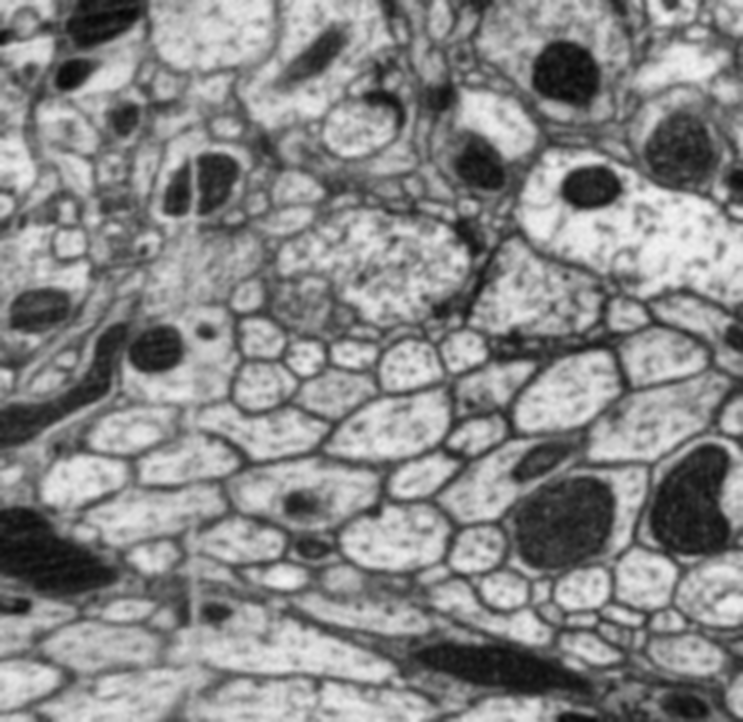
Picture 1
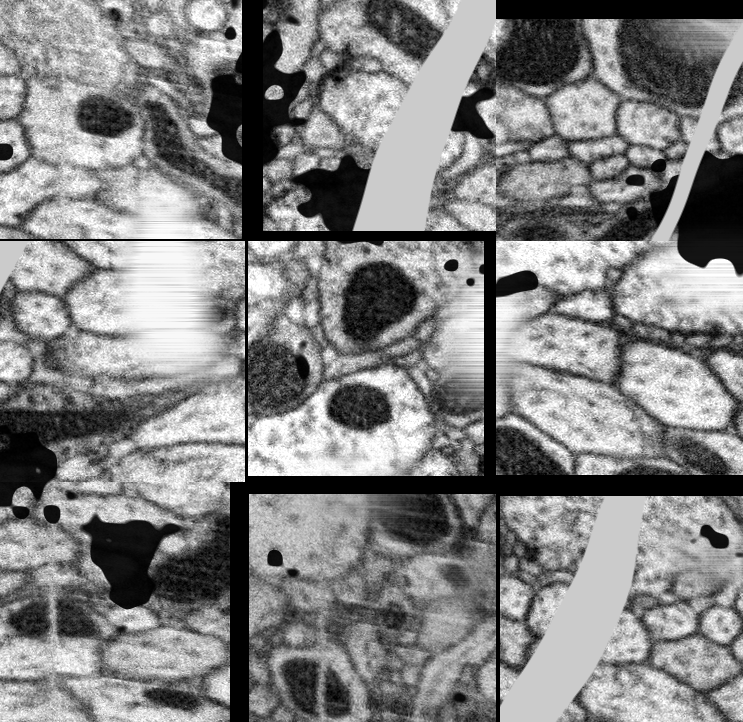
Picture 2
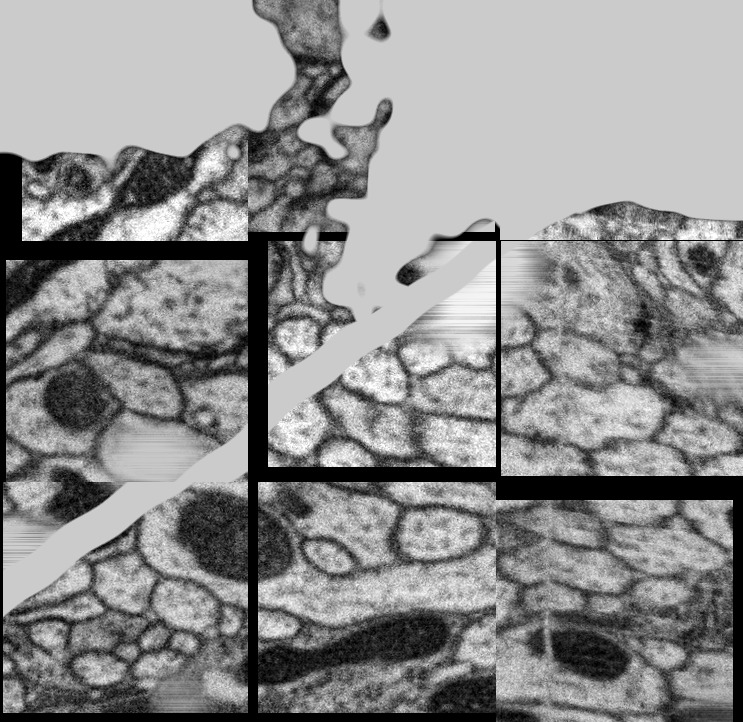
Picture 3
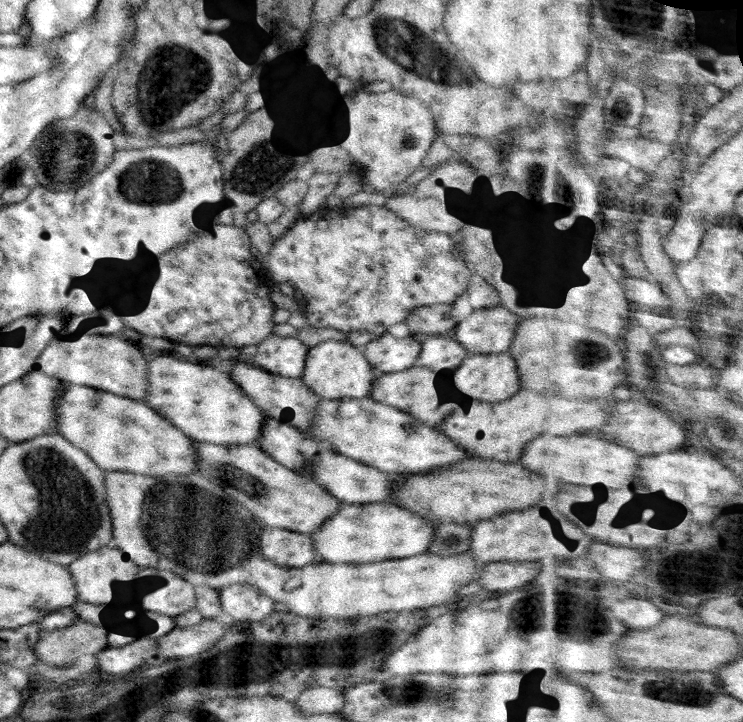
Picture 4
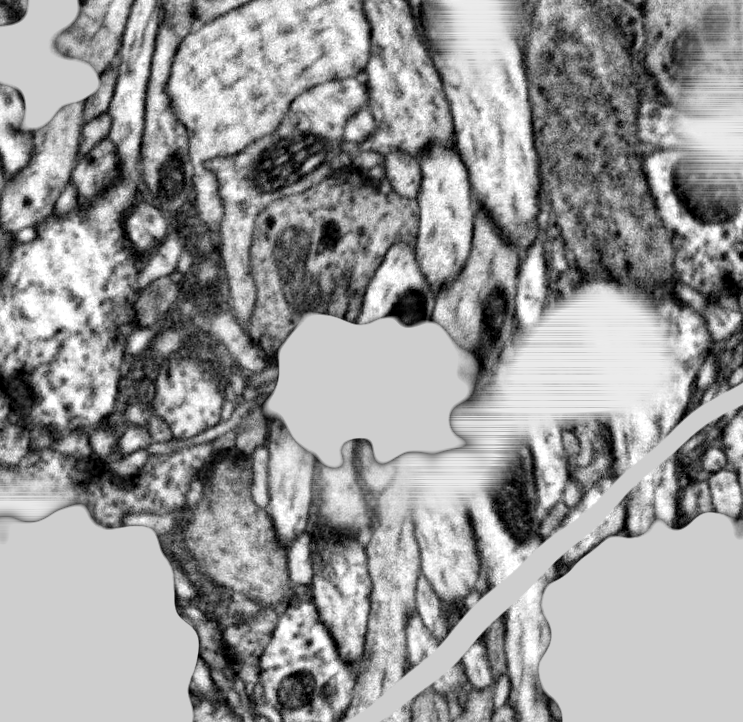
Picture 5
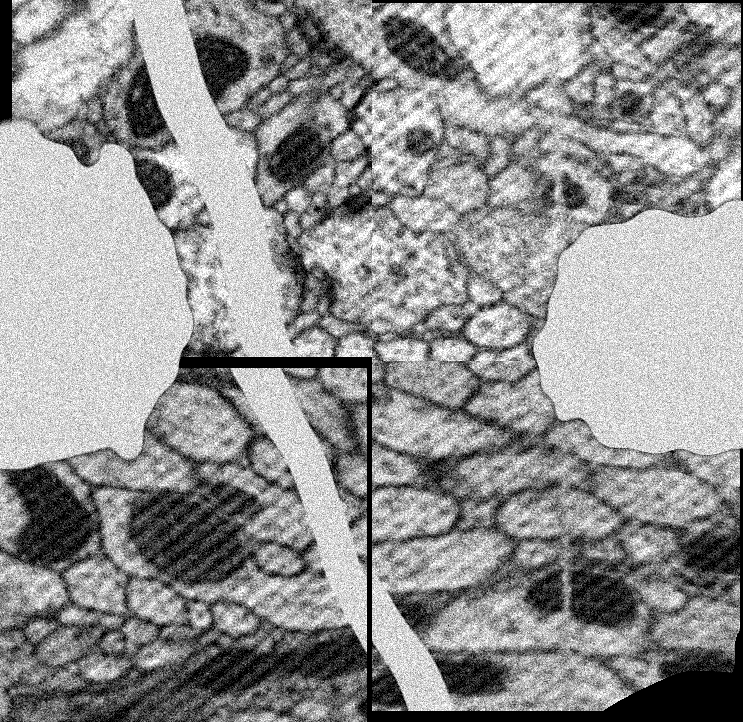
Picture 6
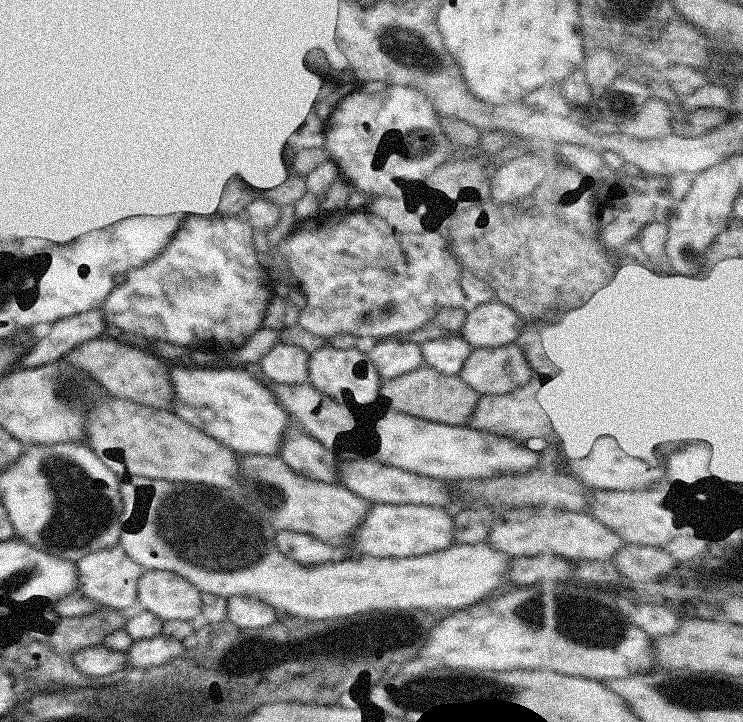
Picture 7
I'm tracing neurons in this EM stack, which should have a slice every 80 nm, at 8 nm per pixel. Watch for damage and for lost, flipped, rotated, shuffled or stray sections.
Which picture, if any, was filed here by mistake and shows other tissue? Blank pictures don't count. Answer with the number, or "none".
5

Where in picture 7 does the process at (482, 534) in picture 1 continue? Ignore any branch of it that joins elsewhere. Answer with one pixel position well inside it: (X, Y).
(299, 547)

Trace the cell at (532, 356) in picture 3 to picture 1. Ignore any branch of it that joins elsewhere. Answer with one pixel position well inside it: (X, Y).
(259, 386)

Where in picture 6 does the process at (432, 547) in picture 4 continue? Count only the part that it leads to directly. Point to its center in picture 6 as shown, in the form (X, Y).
(476, 514)

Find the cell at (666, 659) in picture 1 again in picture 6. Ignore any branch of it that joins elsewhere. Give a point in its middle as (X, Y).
(68, 643)

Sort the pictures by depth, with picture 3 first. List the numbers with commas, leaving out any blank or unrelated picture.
3, 7, 6, 4, 2, 1

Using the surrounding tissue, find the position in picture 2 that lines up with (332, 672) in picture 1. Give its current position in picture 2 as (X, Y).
(179, 440)

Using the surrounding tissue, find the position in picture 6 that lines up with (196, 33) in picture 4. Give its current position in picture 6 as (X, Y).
(231, 19)

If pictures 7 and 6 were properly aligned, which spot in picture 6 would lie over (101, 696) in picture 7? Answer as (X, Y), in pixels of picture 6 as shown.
(93, 703)

